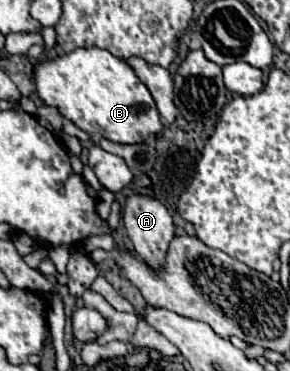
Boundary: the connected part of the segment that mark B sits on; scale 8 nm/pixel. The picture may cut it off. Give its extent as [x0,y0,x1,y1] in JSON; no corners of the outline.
[32,49,162,143]

